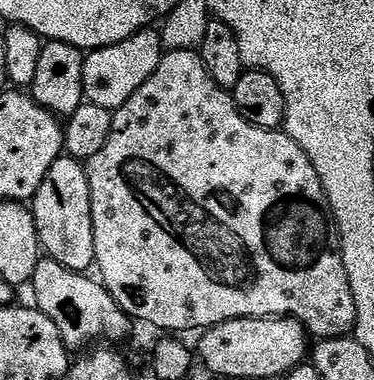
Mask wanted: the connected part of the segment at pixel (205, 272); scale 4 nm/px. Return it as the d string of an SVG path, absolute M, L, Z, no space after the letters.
M193 49L188 51L169 50L163 56L160 67L156 67L156 71L152 71L148 83L144 83L144 87L140 87L140 91L136 91L136 95L132 95L132 99L128 99L128 103L124 103L124 107L113 110L113 114L114 126L112 127L112 135L108 135L108 143L104 143L103 149L96 151L96 155L92 155L90 160L85 162L85 167L88 175L88 191L92 199L94 265L96 270L98 269L99 274L97 273L97 276L102 284L106 286L106 290L112 295L112 299L116 299L116 303L130 318L135 322L143 321L146 325L155 325L158 329L166 329L162 331L169 331L174 335L186 335L182 333L188 332L189 329L205 331L211 329L213 325L219 325L225 321L240 319L241 317L290 317L294 321L300 322L306 329L307 334L314 336L315 333L315 338L318 339L344 337L353 330L354 320L356 319L356 303L352 299L352 287L348 283L348 275L344 271L342 243L338 240L338 226L334 223L334 214L330 212L330 204L326 198L324 187L320 183L320 175L316 175L316 167L312 167L308 155L285 131L265 129L264 127L256 127L252 123L248 123L248 119L244 119L244 115L240 115L233 96L227 90L221 89L216 83L216 79L212 79L212 75L208 75L208 67L204 67L201 56Z

